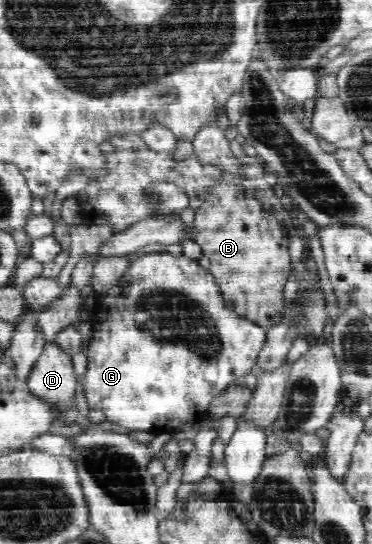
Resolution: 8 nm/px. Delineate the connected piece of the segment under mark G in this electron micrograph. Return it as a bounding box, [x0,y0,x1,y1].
[83,252,267,437]

